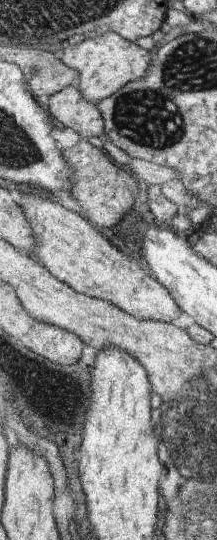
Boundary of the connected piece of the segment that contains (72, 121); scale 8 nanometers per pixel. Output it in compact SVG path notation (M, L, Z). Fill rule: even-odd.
M77 85L65 87L49 97L47 106L51 117L77 131L83 138L99 138L104 134L104 122L96 103L86 101Z

